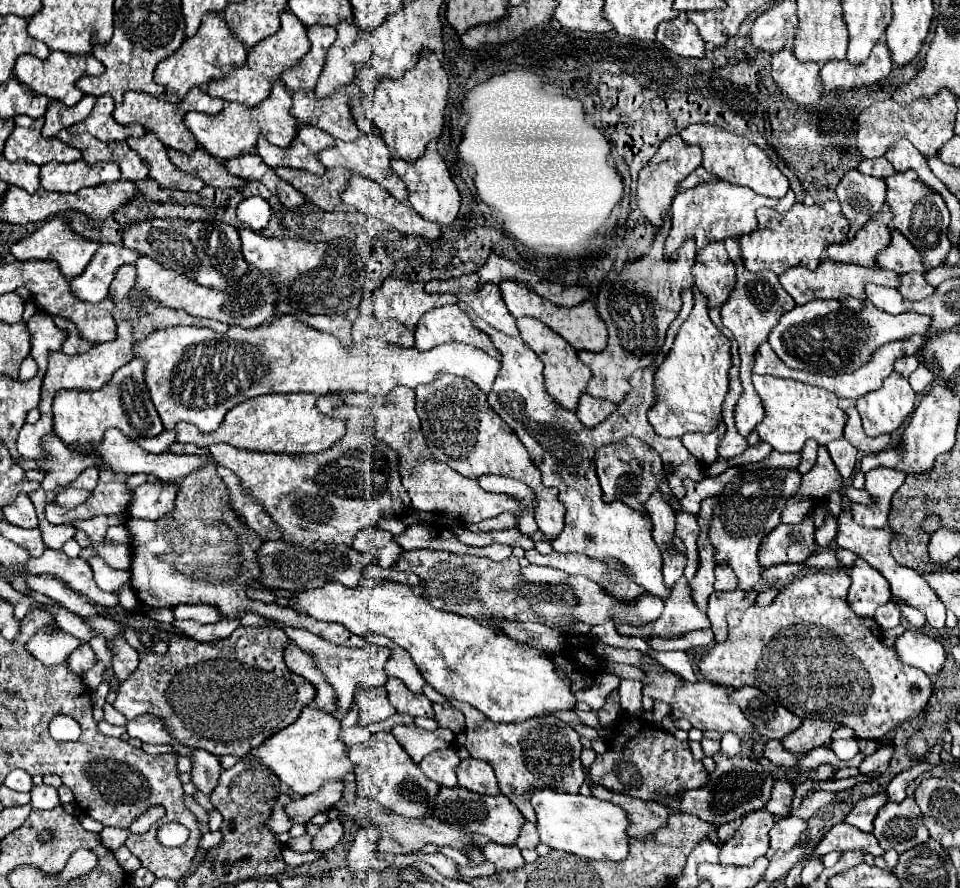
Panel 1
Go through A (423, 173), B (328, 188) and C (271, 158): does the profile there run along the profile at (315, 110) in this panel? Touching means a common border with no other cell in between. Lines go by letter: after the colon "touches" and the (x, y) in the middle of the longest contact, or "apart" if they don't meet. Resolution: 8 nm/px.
A: apart
B: apart
C: touches (319, 128)

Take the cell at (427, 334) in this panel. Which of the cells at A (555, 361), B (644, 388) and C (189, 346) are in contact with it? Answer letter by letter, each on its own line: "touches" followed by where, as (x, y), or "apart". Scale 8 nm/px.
A: apart
B: touches (480, 329)
C: touches (461, 342)

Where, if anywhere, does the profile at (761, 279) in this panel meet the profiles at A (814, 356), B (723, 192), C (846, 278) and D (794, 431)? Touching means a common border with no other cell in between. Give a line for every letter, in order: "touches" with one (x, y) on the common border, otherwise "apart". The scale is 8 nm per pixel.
A: touches (781, 316)
B: touches (730, 237)
C: touches (785, 291)
D: touches (760, 399)

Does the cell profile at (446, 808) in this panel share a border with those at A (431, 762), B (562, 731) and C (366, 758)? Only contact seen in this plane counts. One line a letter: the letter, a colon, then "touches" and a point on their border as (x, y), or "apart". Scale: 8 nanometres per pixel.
A: touches (448, 786)
B: touches (515, 805)
C: touches (434, 800)

